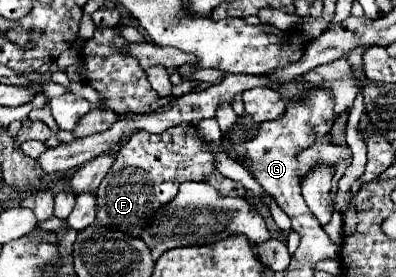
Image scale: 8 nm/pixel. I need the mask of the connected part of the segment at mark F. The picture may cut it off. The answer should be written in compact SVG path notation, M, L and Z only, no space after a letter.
M178 124L160 134L136 130L116 152L112 168L96 190L96 222L108 226L110 230L140 236L140 232L146 228L146 222L152 220L156 210L168 204L172 196L176 196L178 186L186 180L210 182L222 196L246 196L246 190L240 182L234 182L216 170L214 152L206 148L208 144L198 136L196 126L192 124Z

